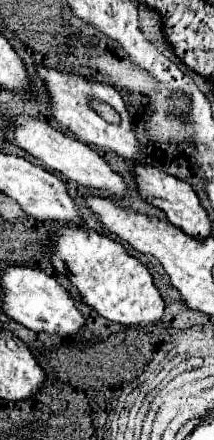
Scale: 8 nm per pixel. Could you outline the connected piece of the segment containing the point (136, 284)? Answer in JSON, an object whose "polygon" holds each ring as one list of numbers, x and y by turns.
{"polygon":[[60,228,56,230,56,238,54,238,54,244,50,246,52,250,52,264,64,272,60,268,60,260,66,262,66,268,70,272,70,280,72,284,80,290,82,294,82,300,86,304,90,304,102,318,110,320,110,322,116,322,116,324,122,324,122,326,140,326,140,324,158,324,164,316,164,300,154,284,154,278,152,274,148,272,148,268,134,256,130,256,126,252,126,248,104,236,104,234,98,234,94,230,82,230,82,228]]}

